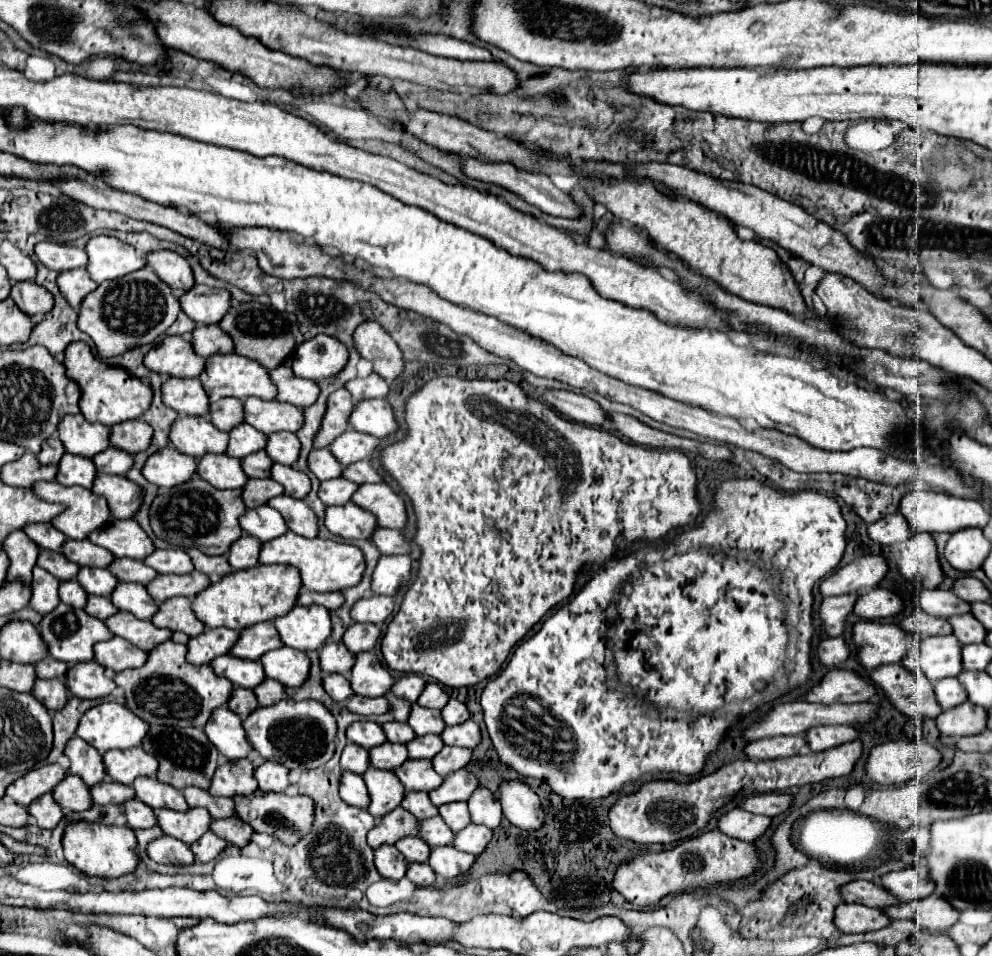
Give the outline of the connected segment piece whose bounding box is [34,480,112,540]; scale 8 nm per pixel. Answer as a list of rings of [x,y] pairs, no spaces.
[[[52,480],[52,482],[40,482],[40,484],[36,484],[34,486],[34,494],[38,498],[46,500],[46,502],[58,502],[58,504],[66,504],[68,506],[68,510],[64,514],[60,514],[60,516],[56,516],[52,520],[52,524],[56,528],[60,528],[60,532],[64,532],[72,540],[84,540],[84,538],[88,538],[90,532],[100,530],[100,528],[106,528],[112,522],[112,514],[110,514],[110,508],[108,508],[106,500],[102,496],[96,496],[88,488],[62,486],[56,480]]]

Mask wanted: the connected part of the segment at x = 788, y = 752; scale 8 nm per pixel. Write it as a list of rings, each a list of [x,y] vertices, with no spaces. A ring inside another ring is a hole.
[[[776,736],[754,740],[746,746],[746,754],[750,760],[776,760],[796,756],[804,750],[806,736]]]

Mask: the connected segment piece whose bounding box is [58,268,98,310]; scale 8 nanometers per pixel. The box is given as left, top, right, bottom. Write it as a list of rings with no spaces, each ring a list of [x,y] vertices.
[[[84,268],[62,272],[58,276],[58,286],[60,286],[60,292],[64,294],[64,298],[70,302],[70,306],[76,310],[80,308],[80,300],[84,300],[84,296],[88,296],[88,292],[98,288],[98,284],[92,282],[92,278],[88,276],[88,272]]]

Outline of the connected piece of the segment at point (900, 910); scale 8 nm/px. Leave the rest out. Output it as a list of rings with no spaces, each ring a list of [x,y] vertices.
[[[938,894],[886,908],[886,914],[892,916],[892,920],[914,920],[920,930],[932,932],[946,932],[958,922],[960,916],[960,912]]]

